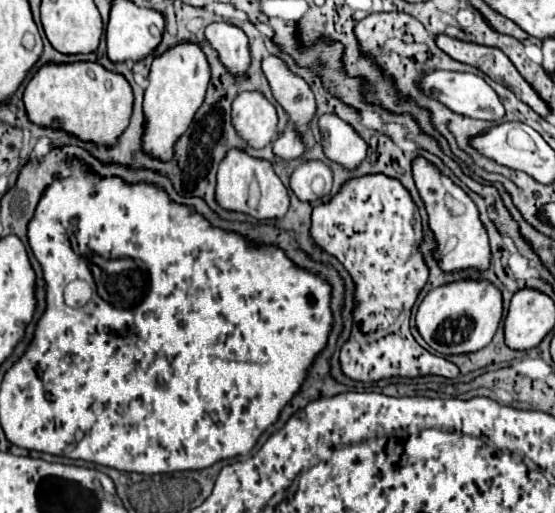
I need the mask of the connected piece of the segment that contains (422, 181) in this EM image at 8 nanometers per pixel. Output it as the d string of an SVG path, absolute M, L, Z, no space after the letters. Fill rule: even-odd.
M416 157L412 161L412 173L418 187L418 193L426 205L428 217L430 217L430 229L434 231L434 237L438 241L438 249L434 257L438 259L440 267L444 271L460 271L460 269L488 269L490 265L490 247L488 247L488 233L480 221L478 207L470 199L470 195L458 187L450 177L442 175L430 161L424 157ZM448 201L456 201L462 205L462 213L452 213L448 207Z

